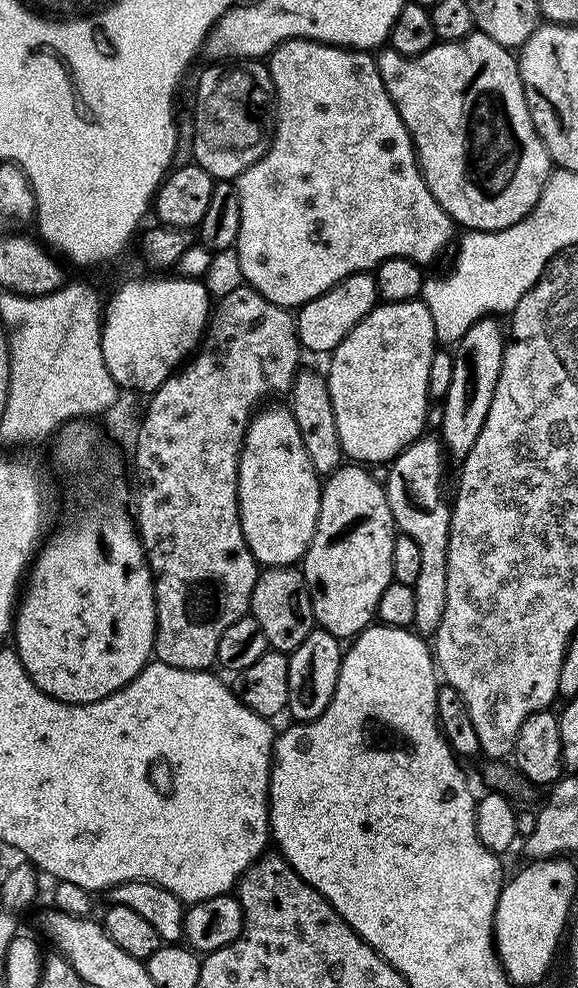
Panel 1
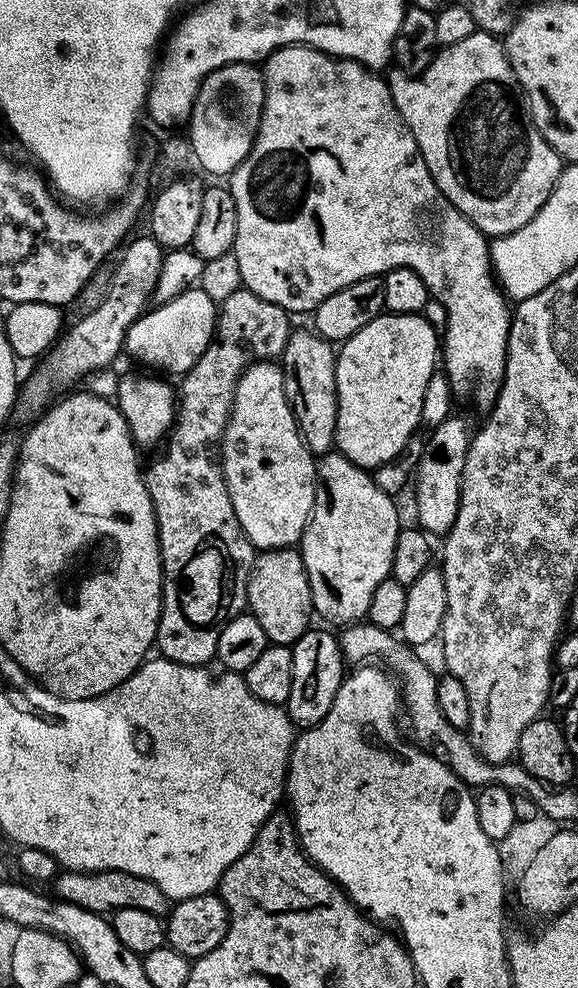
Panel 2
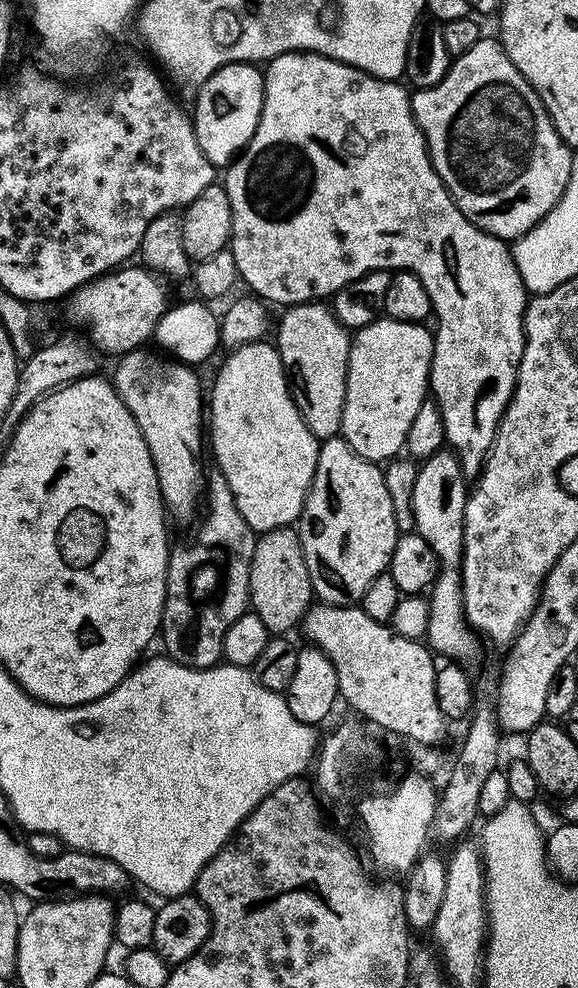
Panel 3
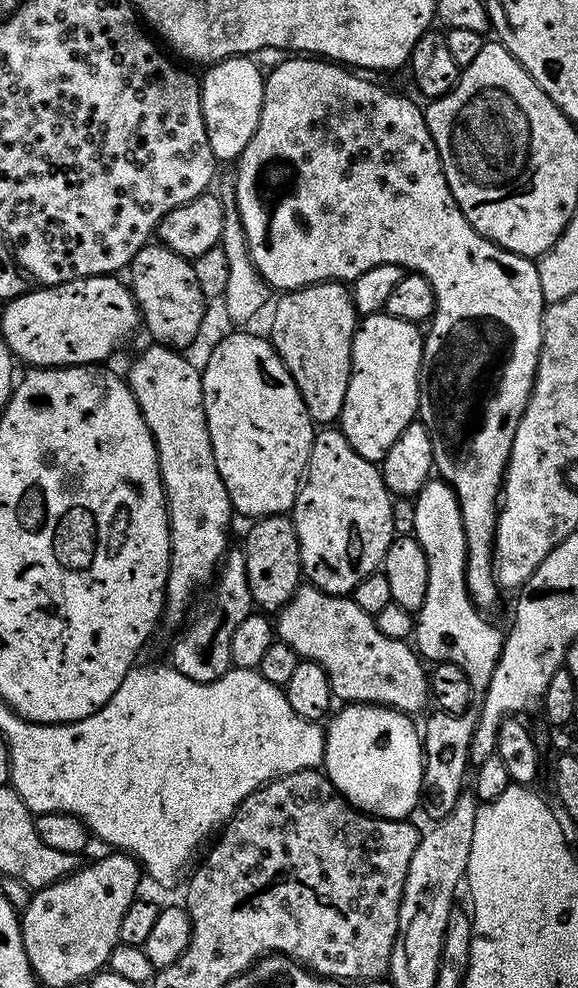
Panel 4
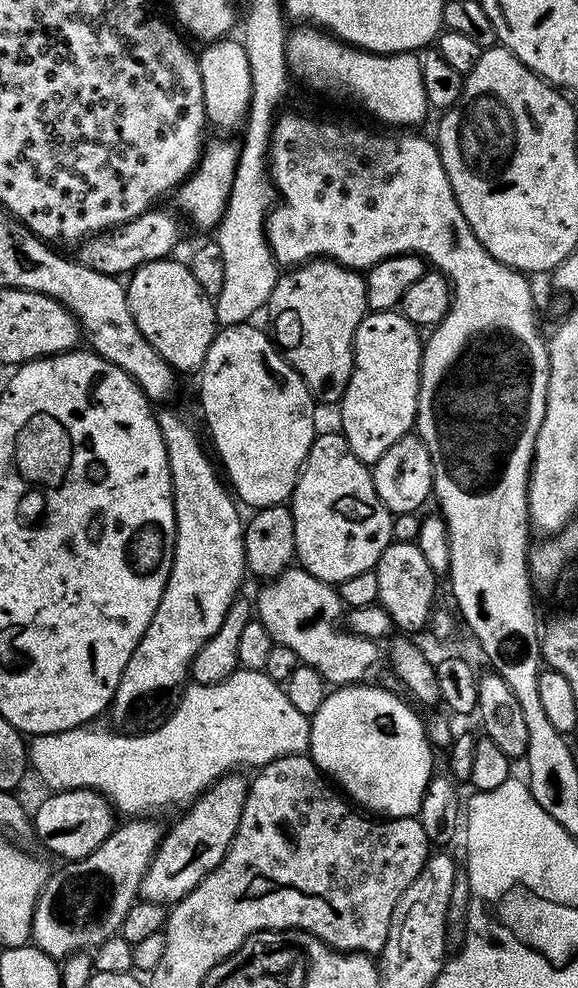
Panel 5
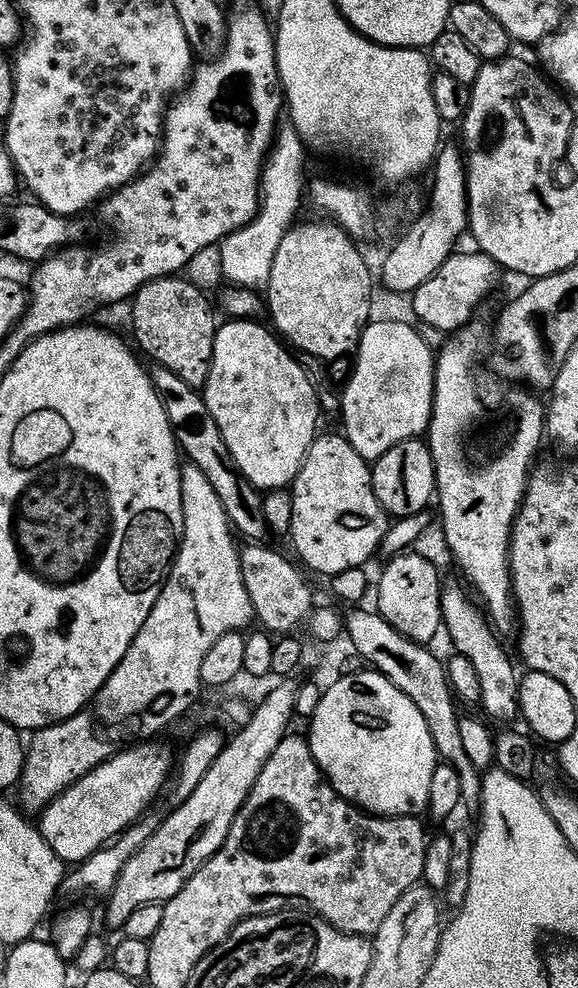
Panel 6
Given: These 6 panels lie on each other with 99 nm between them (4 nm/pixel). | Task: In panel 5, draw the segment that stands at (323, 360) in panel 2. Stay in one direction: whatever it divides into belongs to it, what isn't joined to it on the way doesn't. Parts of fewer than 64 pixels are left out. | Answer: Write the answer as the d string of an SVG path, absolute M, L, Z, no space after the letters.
M317 258L281 271L269 296L266 312L272 315L271 335L282 349L284 359L306 382L313 401L321 405L339 405L352 377L356 331L370 311L364 281L365 277L355 268L348 268L336 260Z

